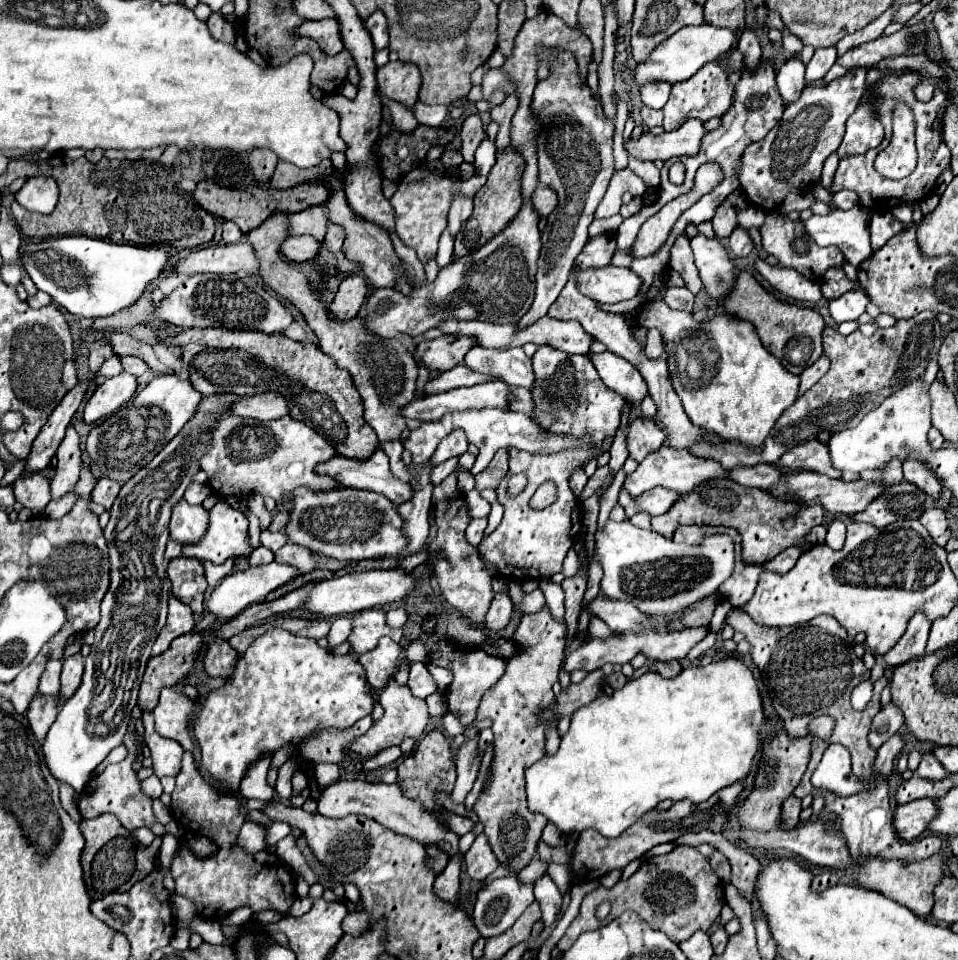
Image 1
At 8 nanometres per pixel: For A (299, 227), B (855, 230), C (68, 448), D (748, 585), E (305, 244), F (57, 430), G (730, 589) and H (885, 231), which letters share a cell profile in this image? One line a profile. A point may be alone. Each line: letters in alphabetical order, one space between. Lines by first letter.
A
B
C
D G
E
F
H

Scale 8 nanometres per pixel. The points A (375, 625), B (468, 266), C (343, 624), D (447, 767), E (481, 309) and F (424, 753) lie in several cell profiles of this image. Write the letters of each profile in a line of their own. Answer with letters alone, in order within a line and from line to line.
A
B E
C
D F

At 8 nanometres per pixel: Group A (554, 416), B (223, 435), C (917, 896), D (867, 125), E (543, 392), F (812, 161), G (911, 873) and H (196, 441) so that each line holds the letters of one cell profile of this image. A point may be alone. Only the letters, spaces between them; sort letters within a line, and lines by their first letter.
A E
B
C G
D
F
H

